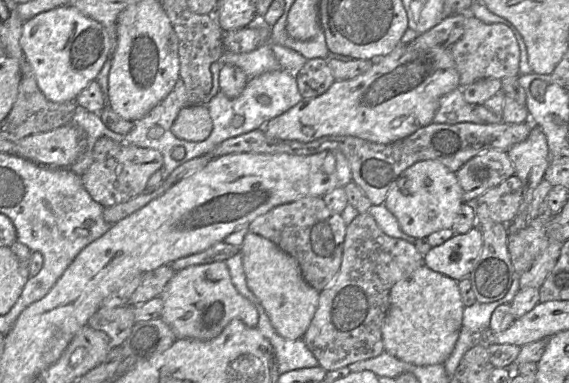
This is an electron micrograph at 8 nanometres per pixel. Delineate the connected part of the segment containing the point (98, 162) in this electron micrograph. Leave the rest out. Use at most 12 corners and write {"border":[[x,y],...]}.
{"border":[[100,137],[80,178],[109,207],[142,193],[158,150]]}

